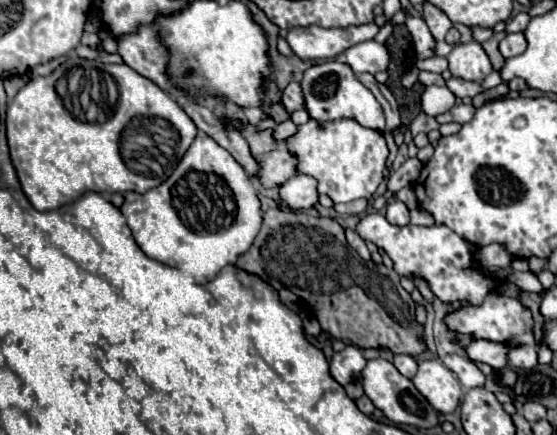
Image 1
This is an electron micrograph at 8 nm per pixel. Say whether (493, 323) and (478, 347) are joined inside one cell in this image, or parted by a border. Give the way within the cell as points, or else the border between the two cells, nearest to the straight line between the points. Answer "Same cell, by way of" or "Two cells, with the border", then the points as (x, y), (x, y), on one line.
Two cells, with the border (469, 337), (488, 338), (498, 341), (509, 341), (511, 343), (511, 353), (509, 354), (510, 365)

